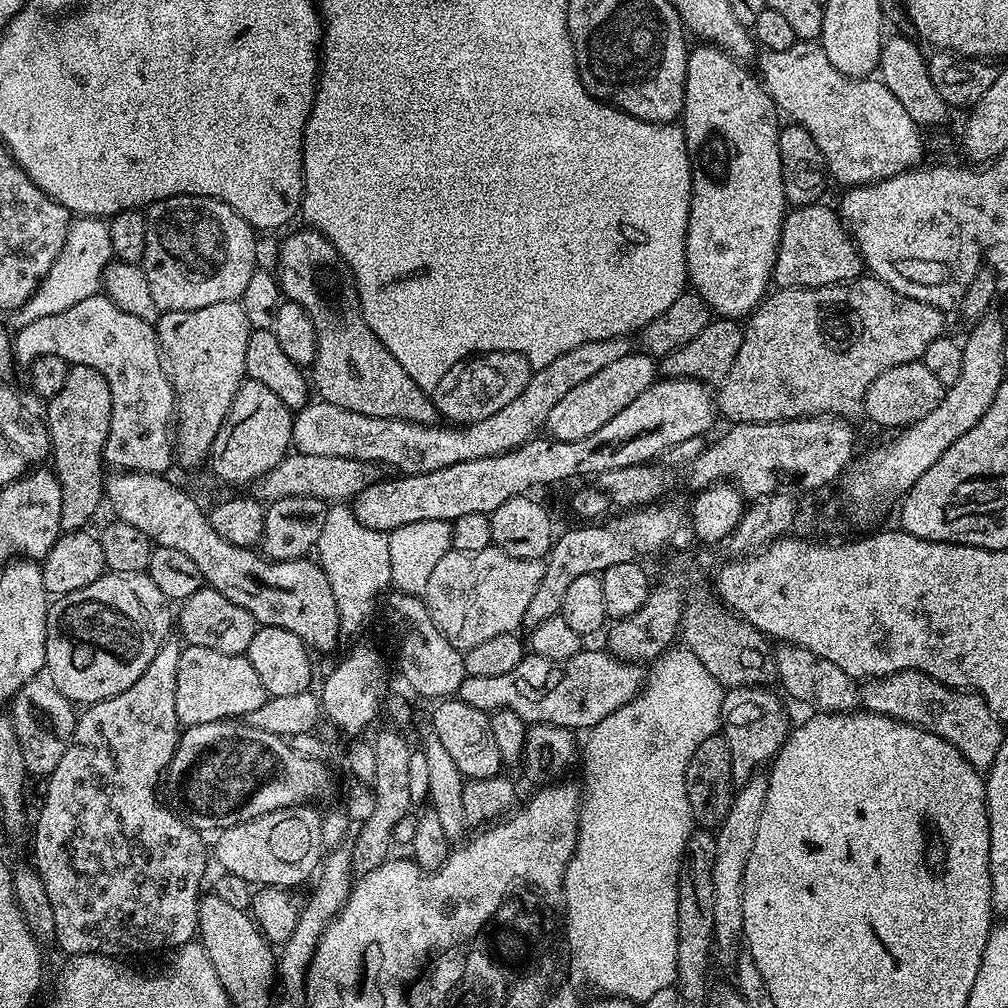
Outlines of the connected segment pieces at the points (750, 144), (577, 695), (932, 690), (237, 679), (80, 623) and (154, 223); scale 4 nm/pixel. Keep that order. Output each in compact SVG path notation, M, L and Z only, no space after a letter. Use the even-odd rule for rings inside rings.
M711 42L697 45L689 51L686 62L682 117L684 141L692 170L692 196L688 199L686 230L688 284L717 317L744 318L764 299L773 283L772 271L786 215L782 162L778 154L782 124L776 121L776 103L764 89L759 75L751 76L741 61L727 56Z
M581 650L574 654L574 658L565 660L547 660L535 654L528 654L522 662L518 662L518 666L514 666L514 670L509 670L506 674L493 674L490 678L465 675L458 689L458 698L489 714L498 708L514 710L514 714L518 714L529 725L553 724L573 730L591 730L595 724L602 722L602 718L606 718L606 714L612 714L640 693L646 672L639 663L620 660L607 650L588 651Z
M914 670L872 678L865 684L868 685L862 688L862 704L867 711L917 724L930 734L938 734L938 738L953 744L978 769L987 770L994 762L994 754L998 754L998 746L1002 746L1006 732L1000 729L1003 728L1001 721L996 719L990 706L986 706L983 696L939 684L934 678Z
M193 644L181 647L174 690L174 710L178 710L181 725L244 718L268 699L269 694L247 655L222 654Z
M105 571L103 576L99 576L97 580L90 582L90 586L82 586L82 590L74 590L65 596L55 597L49 603L48 617L46 618L46 662L44 666L47 679L66 699L72 701L73 705L76 706L97 704L106 698L114 698L114 694L122 694L122 690L130 690L130 686L134 686L134 682L138 682L138 678L142 678L142 670L146 670L146 666L150 666L150 658L154 658L154 654L158 654L161 644L164 643L166 637L169 635L168 627L171 624L173 627L174 612L173 609L171 612L168 608L171 608L170 601L162 594L162 590L158 590L158 586L154 586L154 582L148 577L147 571Z
M171 196L147 205L142 267L154 306L160 312L181 312L198 310L214 302L239 301L246 290L246 282L250 282L250 274L258 268L255 260L257 239L257 233L233 208L209 196Z

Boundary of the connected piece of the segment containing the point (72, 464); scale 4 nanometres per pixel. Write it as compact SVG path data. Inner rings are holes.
M71 365L62 390L47 401L46 408L48 437L52 443L50 464L62 490L60 530L61 533L79 532L89 527L88 523L95 518L105 499L104 447L112 431L112 395L108 380L90 366Z

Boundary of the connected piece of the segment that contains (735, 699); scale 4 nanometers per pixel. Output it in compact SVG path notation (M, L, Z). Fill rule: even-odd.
M768 686L729 687L724 694L724 701L720 707L720 727L722 735L729 744L730 758L732 759L733 781L743 782L757 771L756 764L771 762L788 737L790 723L784 717L784 704L771 692Z

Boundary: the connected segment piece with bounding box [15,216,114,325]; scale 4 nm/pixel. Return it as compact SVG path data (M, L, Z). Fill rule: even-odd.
M94 216L73 219L68 225L66 242L62 242L62 250L58 258L54 258L54 266L50 266L38 290L15 313L15 323L29 324L34 318L44 318L46 314L60 314L62 310L78 306L78 302L97 295L102 288L104 269L113 258L107 219Z

